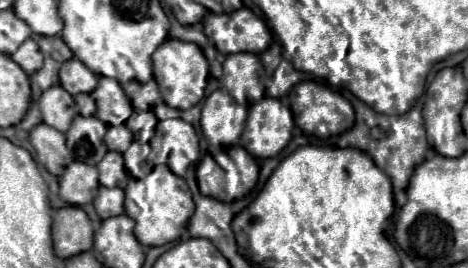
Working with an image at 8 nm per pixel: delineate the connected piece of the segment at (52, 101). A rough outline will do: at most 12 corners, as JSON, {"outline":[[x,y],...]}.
{"outline":[[61,85],[39,99],[43,123],[63,133],[77,115]]}

